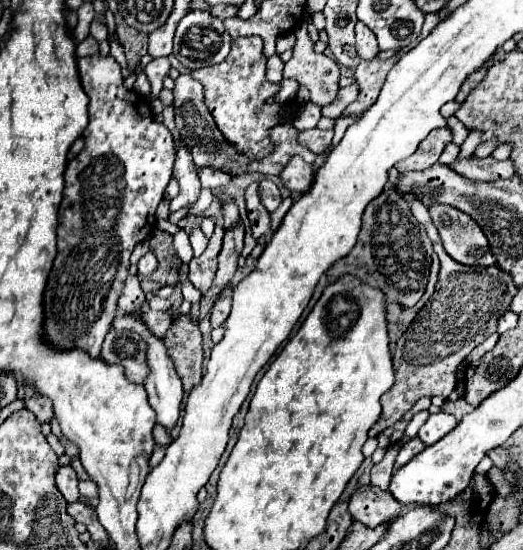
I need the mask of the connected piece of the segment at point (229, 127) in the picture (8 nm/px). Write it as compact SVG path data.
M249 36L233 40L231 52L221 64L191 72L191 76L203 84L205 106L209 108L217 128L225 140L249 160L261 160L273 152L269 130L277 126L281 114L295 104L295 100L291 104L267 104L267 98L273 98L281 84L273 84L265 78L265 62L267 58L263 56L263 40L259 36Z

